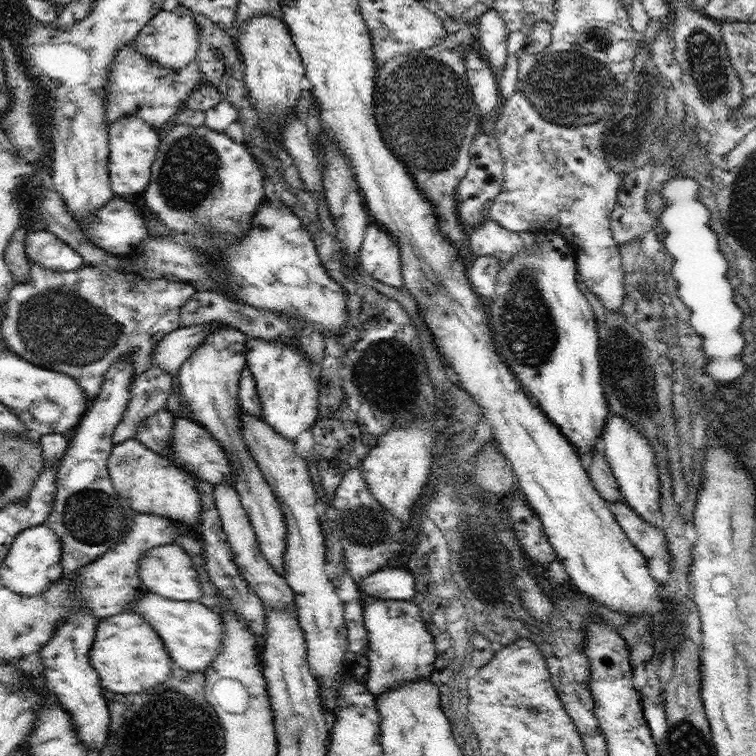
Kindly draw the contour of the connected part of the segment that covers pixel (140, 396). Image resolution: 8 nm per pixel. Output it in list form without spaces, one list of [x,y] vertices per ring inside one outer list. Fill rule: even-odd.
[[[151,366],[135,375],[135,383],[130,387],[128,407],[112,434],[114,445],[134,438],[138,428],[148,420],[148,416],[166,409],[168,395],[175,385],[176,377],[158,366]]]

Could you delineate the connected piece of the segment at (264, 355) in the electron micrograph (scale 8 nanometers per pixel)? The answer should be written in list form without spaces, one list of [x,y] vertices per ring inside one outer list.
[[[249,337],[246,349],[247,367],[252,372],[262,404],[261,419],[284,438],[295,441],[304,430],[312,428],[318,416],[320,384],[311,378],[312,362],[298,346],[284,344],[282,340]]]

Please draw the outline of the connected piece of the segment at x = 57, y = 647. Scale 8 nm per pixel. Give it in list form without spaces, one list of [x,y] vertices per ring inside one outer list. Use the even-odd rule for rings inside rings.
[[[84,608],[68,612],[68,620],[56,626],[54,636],[50,636],[44,648],[36,654],[45,666],[46,687],[55,695],[60,706],[68,712],[72,729],[75,729],[80,742],[86,748],[94,748],[96,752],[100,752],[106,746],[110,728],[110,712],[100,686],[100,676],[90,666],[90,648],[94,644],[98,620],[90,610]]]

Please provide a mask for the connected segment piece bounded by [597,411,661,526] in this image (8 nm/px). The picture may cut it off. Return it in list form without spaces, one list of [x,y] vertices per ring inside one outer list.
[[[611,411],[610,415],[610,419],[608,418],[604,424],[604,430],[602,430],[597,442],[597,448],[605,452],[608,465],[616,477],[624,501],[642,519],[656,526],[656,510],[661,509],[661,484],[650,441],[644,437],[644,434],[636,430],[632,421],[626,420],[618,413]]]

